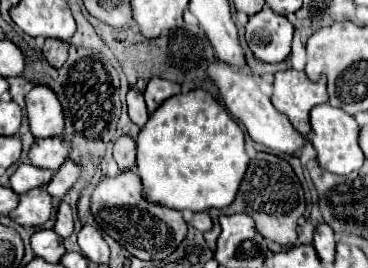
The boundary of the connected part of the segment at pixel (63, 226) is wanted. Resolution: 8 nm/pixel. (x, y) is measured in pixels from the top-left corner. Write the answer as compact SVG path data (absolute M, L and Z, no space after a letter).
M61 201L59 205L59 213L57 213L57 223L55 223L55 233L59 237L69 237L73 233L73 213L71 213L71 207Z

